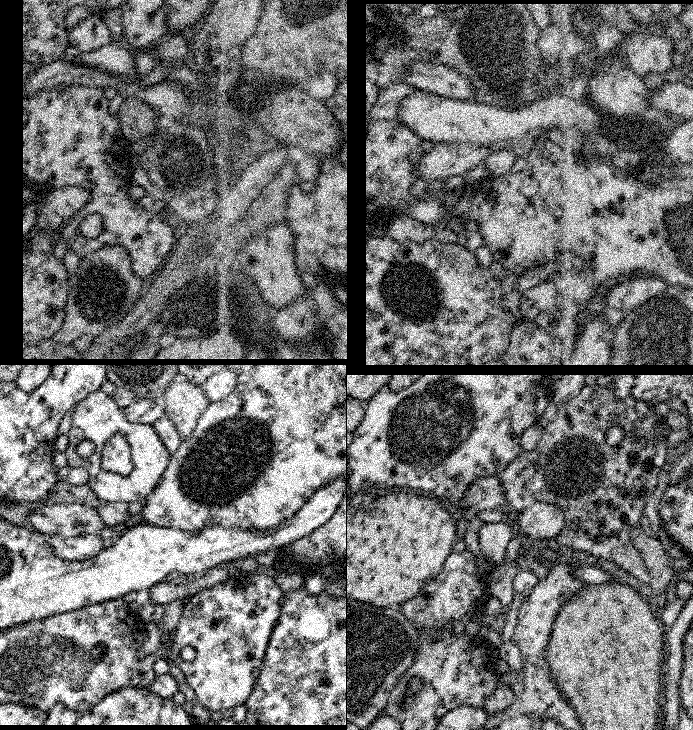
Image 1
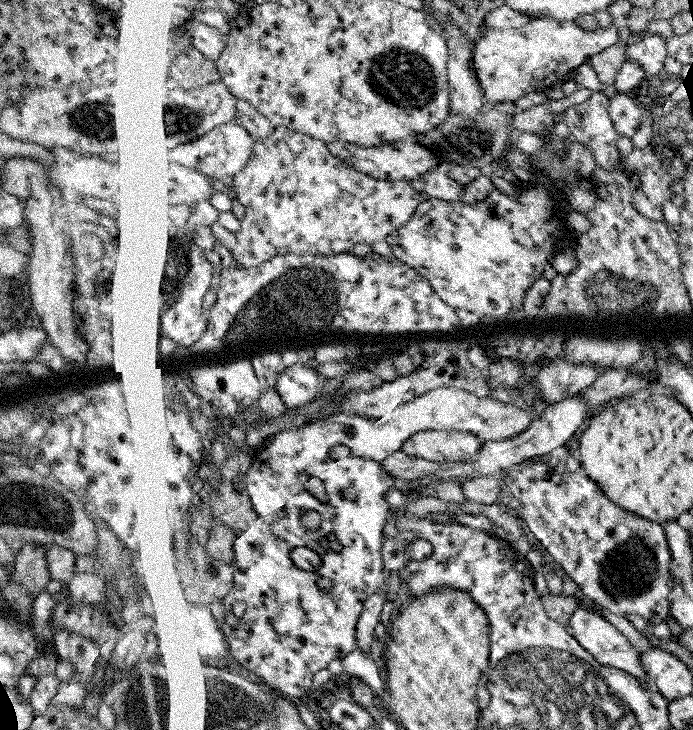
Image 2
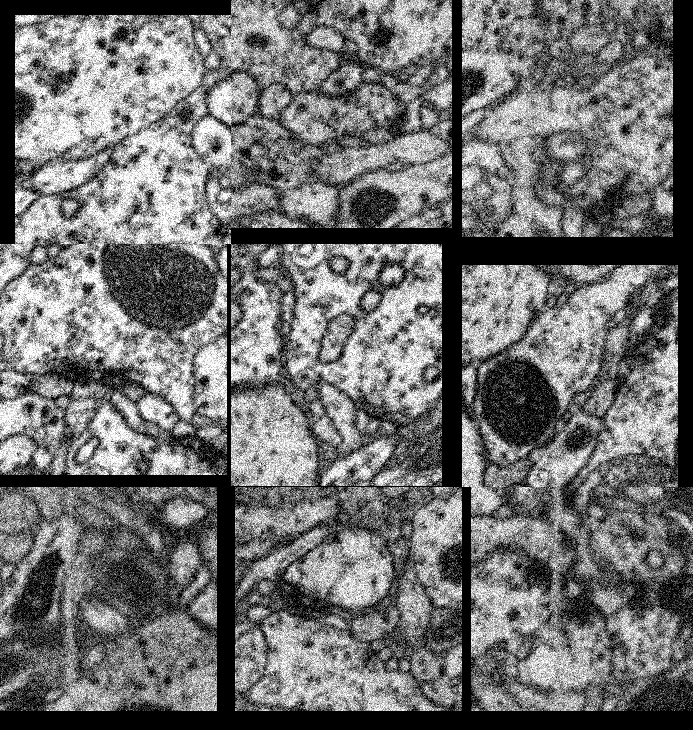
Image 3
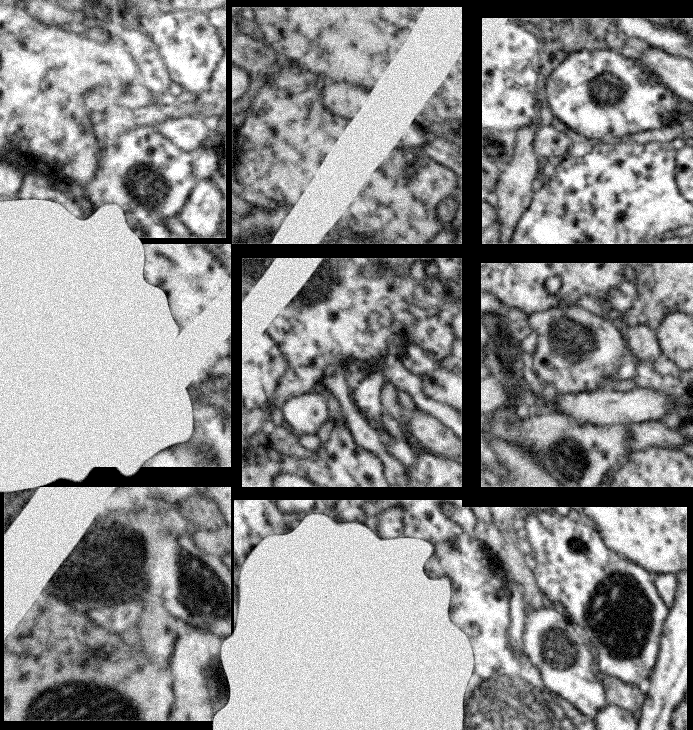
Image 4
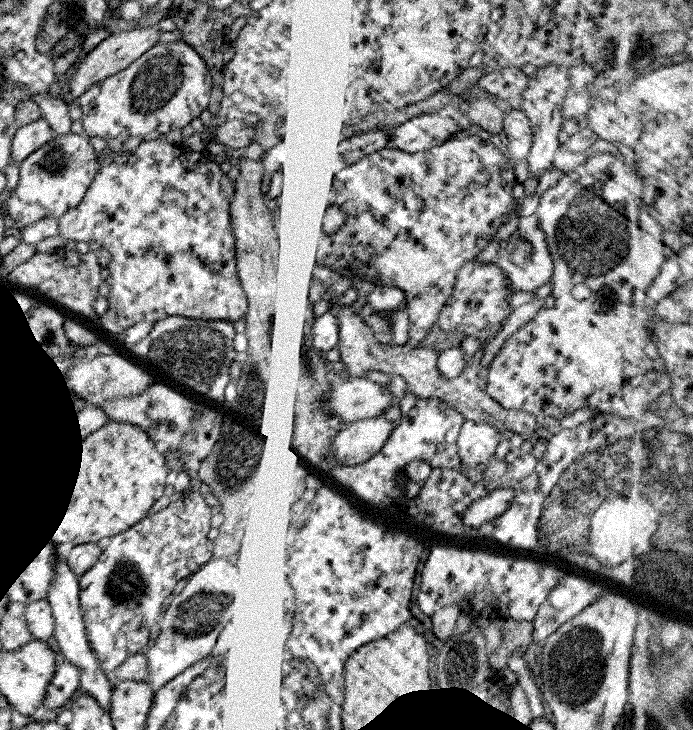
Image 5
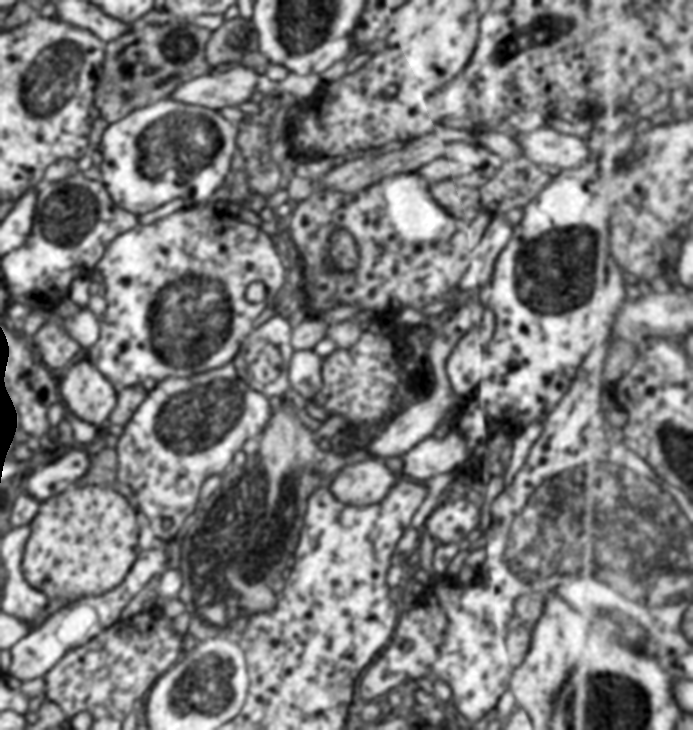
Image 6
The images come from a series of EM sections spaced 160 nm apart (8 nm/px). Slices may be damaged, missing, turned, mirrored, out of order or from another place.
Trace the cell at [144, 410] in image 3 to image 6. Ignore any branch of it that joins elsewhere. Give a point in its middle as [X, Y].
[451, 522]

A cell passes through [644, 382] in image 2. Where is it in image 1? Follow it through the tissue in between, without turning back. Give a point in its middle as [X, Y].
[485, 495]

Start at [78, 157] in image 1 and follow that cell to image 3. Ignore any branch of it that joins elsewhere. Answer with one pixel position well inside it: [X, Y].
[394, 366]

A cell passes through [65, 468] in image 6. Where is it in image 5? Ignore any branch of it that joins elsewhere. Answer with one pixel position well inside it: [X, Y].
[164, 414]

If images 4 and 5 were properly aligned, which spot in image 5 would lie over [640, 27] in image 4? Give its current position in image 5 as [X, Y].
[128, 19]

